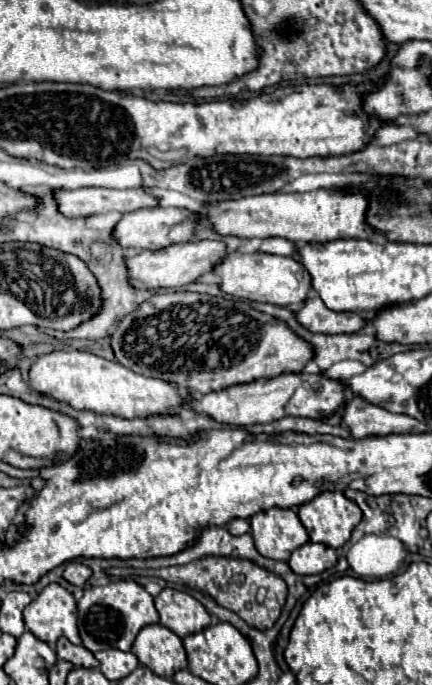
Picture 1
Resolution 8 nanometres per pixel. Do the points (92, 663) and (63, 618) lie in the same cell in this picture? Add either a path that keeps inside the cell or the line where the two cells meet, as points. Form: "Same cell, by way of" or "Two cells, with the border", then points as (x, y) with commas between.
Two cells, with the border (55, 648), (56, 643), (58, 642), (58, 639), (60, 639), (60, 637), (68, 638), (73, 644), (76, 645), (82, 644)

